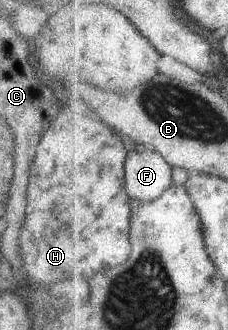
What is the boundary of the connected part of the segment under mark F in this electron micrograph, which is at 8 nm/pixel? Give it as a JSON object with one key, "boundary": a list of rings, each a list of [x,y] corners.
{"boundary":[[[134,148],[125,168],[126,191],[132,201],[154,201],[174,183],[172,165],[151,149]]]}

